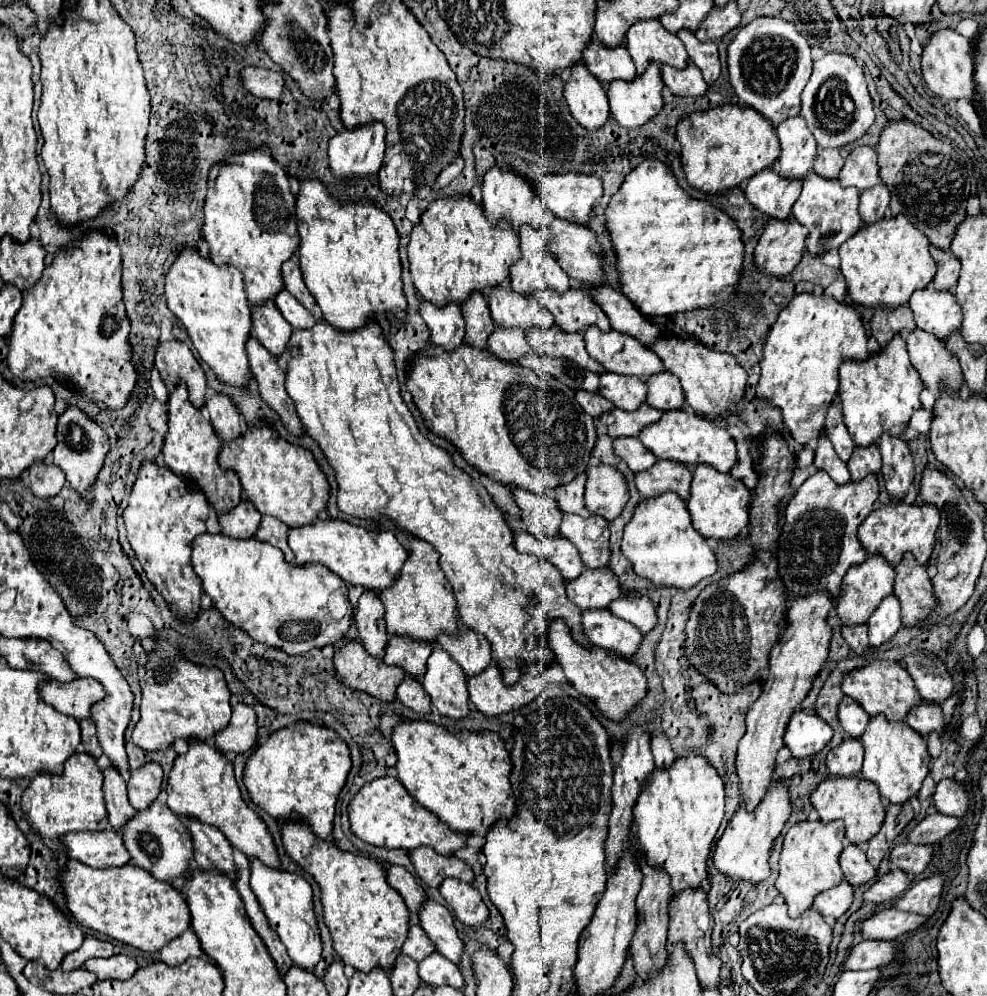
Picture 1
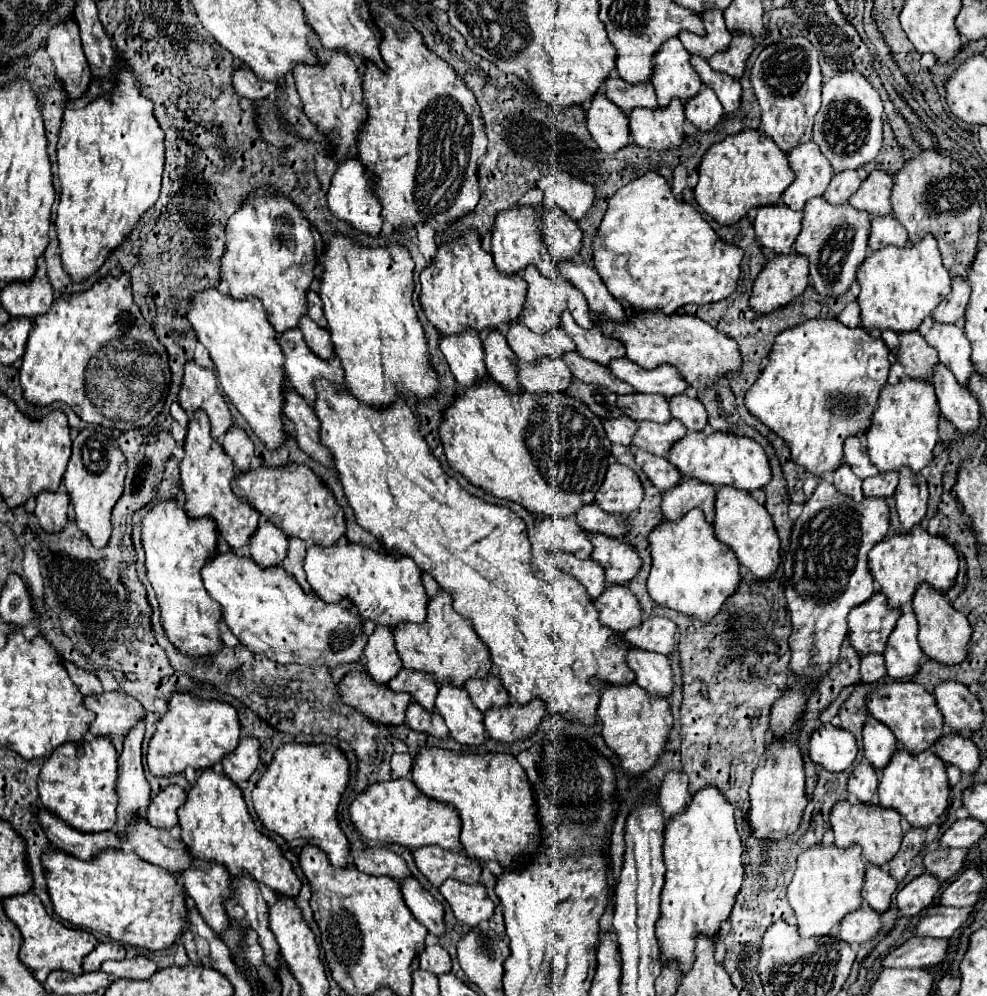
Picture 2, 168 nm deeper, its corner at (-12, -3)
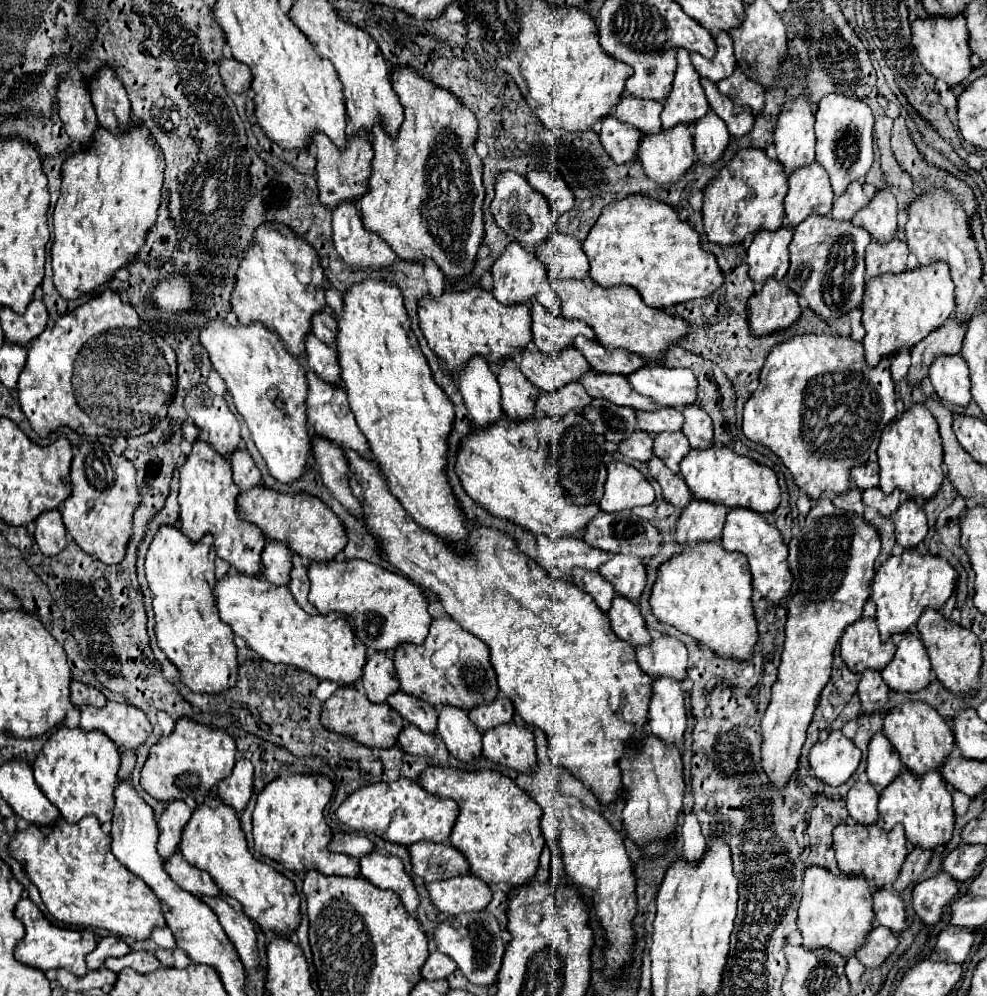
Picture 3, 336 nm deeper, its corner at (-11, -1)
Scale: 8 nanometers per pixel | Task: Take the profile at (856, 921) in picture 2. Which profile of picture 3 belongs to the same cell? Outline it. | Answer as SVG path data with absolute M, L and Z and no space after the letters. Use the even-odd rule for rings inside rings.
M877 926L871 930L867 942L857 950L857 960L865 966L865 968L879 968L897 948L899 940L897 936L893 936L891 930Z

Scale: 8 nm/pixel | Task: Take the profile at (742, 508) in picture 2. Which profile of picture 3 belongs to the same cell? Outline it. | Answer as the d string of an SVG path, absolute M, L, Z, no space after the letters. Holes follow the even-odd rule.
M735 508L727 514L727 522L721 536L721 546L727 552L741 552L747 556L751 574L753 574L753 588L773 606L785 604L785 598L791 592L791 570L787 566L787 544L783 542L777 528L769 526L767 520L747 508Z

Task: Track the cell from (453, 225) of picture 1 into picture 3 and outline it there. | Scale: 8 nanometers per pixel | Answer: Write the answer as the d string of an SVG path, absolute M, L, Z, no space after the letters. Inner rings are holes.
M483 288L441 294L439 298L427 296L419 304L419 326L429 342L429 348L441 360L441 366L453 376L455 372L463 370L475 354L483 356L487 364L495 370L501 360L513 358L533 340L529 308L503 306L491 296L489 290Z

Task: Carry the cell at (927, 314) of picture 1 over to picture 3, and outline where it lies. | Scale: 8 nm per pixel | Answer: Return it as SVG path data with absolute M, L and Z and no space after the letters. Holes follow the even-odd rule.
M959 354L939 356L931 366L929 380L941 402L949 402L957 408L965 408L969 404L971 400L969 368Z

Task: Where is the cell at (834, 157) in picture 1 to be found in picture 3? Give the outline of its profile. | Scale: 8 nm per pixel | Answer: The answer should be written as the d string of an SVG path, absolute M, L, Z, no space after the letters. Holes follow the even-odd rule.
M851 182L847 192L833 202L831 218L833 220L851 220L861 206L867 206L867 198L863 194L863 186L859 182Z

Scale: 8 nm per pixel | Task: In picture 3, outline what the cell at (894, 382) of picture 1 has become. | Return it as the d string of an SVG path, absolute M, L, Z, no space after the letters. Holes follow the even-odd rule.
M915 404L911 410L901 414L901 418L895 420L883 432L877 456L881 466L881 490L885 494L891 494L895 488L899 488L909 498L929 500L939 492L941 482L945 478L943 466L941 466L943 446L941 446L937 422L925 406Z

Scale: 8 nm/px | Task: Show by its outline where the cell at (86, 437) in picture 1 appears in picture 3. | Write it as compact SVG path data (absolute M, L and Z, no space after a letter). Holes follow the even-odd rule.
M89 440L79 446L71 464L73 492L63 504L63 524L75 544L103 564L119 564L125 558L127 542L131 542L131 518L141 504L141 494L135 480L135 466L125 458L113 454L111 446Z

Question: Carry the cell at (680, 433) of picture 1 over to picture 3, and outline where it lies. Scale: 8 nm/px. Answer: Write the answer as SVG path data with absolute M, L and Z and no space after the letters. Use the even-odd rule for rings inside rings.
M711 446L707 450L691 450L681 462L681 476L689 486L693 498L715 502L733 508L749 508L757 514L775 512L779 506L779 484L771 468L753 462L751 458L735 454L731 448Z

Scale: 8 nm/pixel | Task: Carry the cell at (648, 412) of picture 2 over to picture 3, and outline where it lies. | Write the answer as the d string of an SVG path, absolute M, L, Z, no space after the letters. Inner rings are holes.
M657 408L655 412L637 412L637 428L655 436L661 432L679 432L683 414L679 408Z

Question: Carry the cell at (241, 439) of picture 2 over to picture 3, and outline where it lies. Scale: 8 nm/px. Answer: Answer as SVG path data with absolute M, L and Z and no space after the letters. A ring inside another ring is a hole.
M237 450L231 456L231 466L233 466L233 482L241 492L247 492L257 484L261 484L261 472L247 450Z

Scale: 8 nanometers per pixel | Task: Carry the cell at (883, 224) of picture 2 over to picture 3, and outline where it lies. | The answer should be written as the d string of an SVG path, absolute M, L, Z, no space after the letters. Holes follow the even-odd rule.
M893 238L889 244L879 246L877 242L871 242L867 246L867 254L865 254L865 262L867 262L867 270L865 270L865 278L867 282L875 276L881 274L899 274L905 270L907 266L907 256L909 256L909 248L905 242Z

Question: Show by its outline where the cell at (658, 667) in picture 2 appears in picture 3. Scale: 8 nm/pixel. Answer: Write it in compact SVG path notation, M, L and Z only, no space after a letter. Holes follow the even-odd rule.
M673 678L653 680L653 700L649 706L649 732L667 744L681 744L687 730L683 692Z

